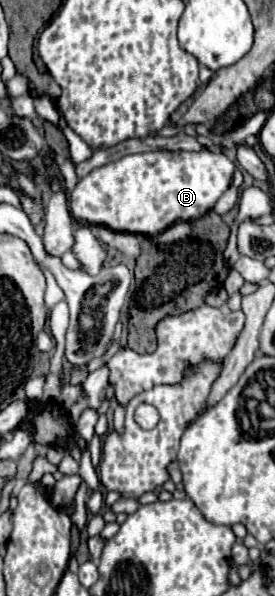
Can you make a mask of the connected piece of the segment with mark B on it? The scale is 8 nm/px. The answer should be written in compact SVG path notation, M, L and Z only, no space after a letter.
M138 152L108 162L84 178L68 194L70 212L76 220L106 226L116 232L156 236L174 222L198 220L208 214L230 186L236 165L222 152Z

